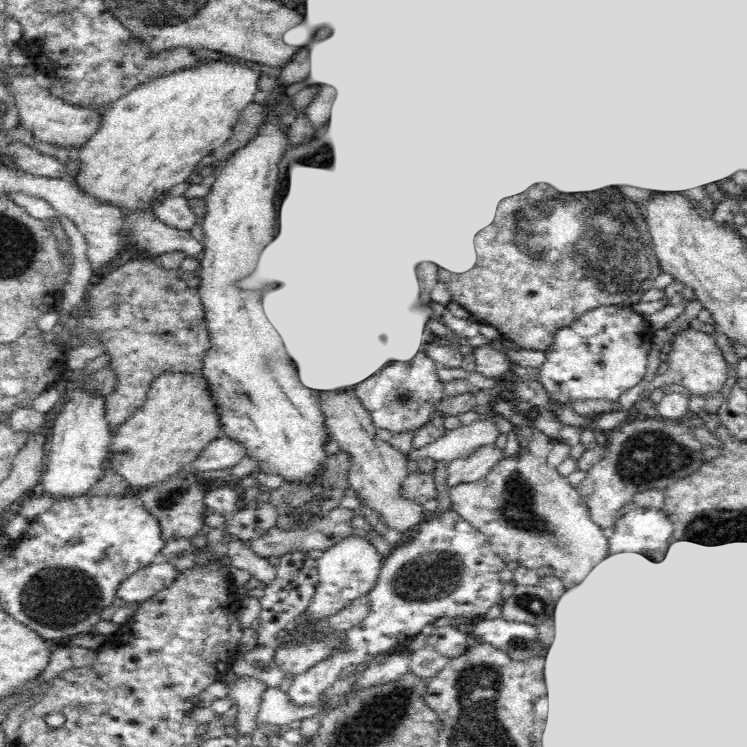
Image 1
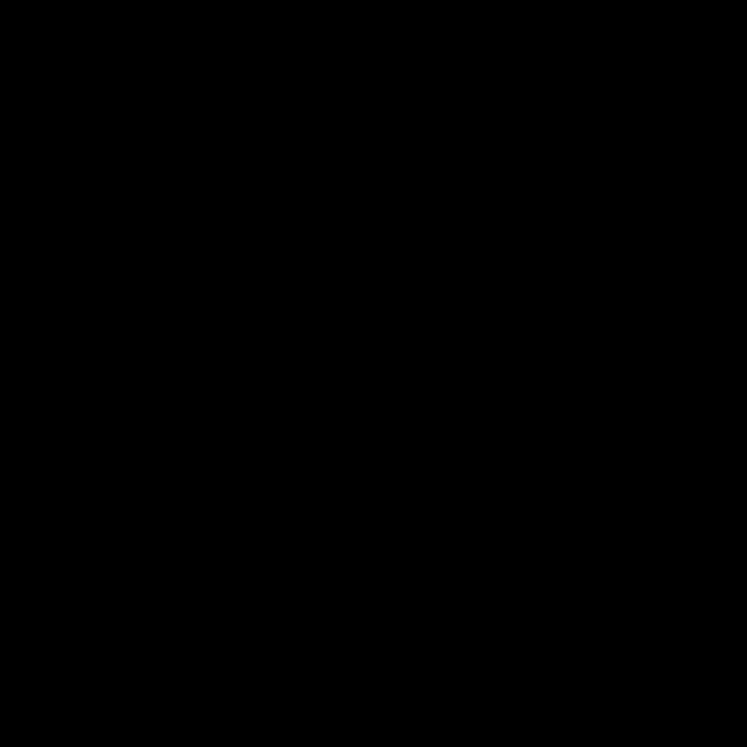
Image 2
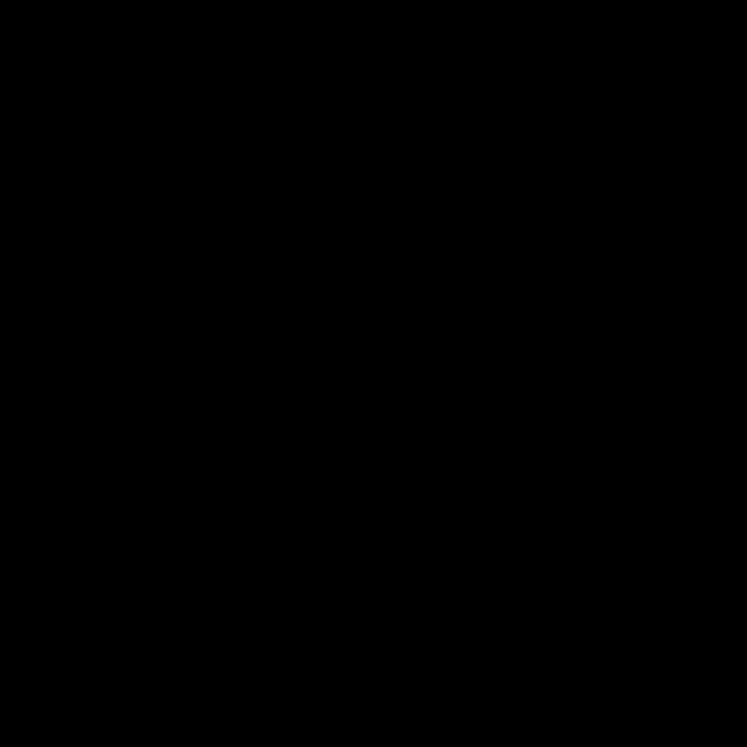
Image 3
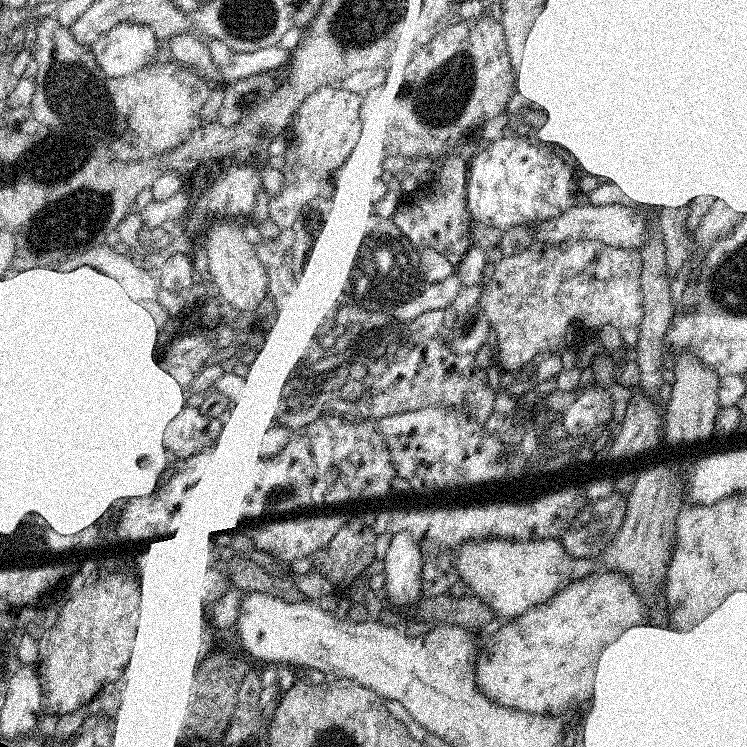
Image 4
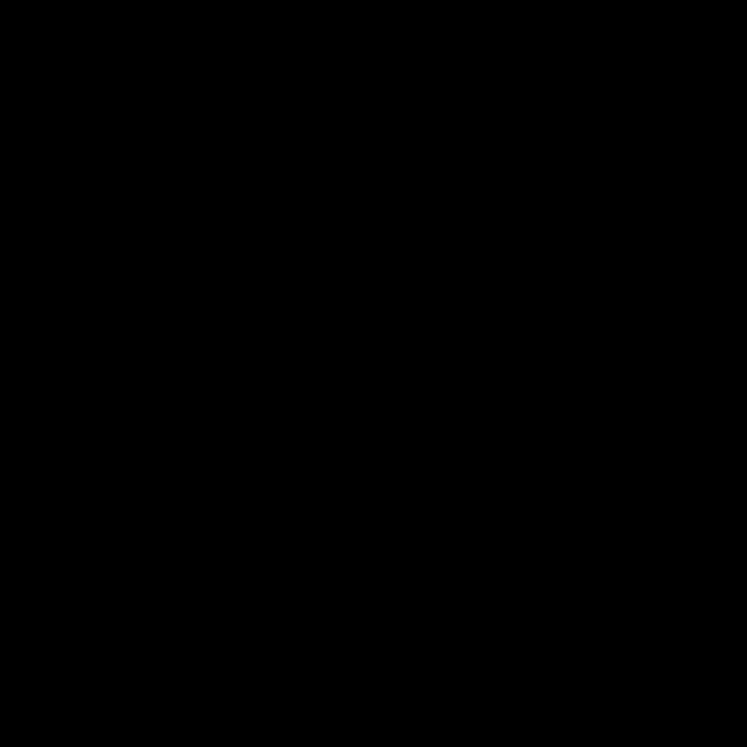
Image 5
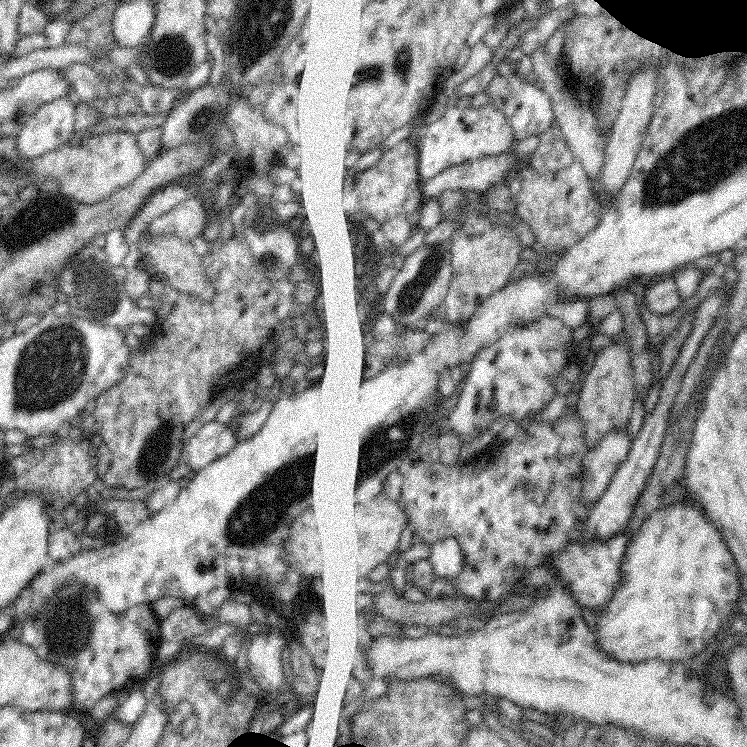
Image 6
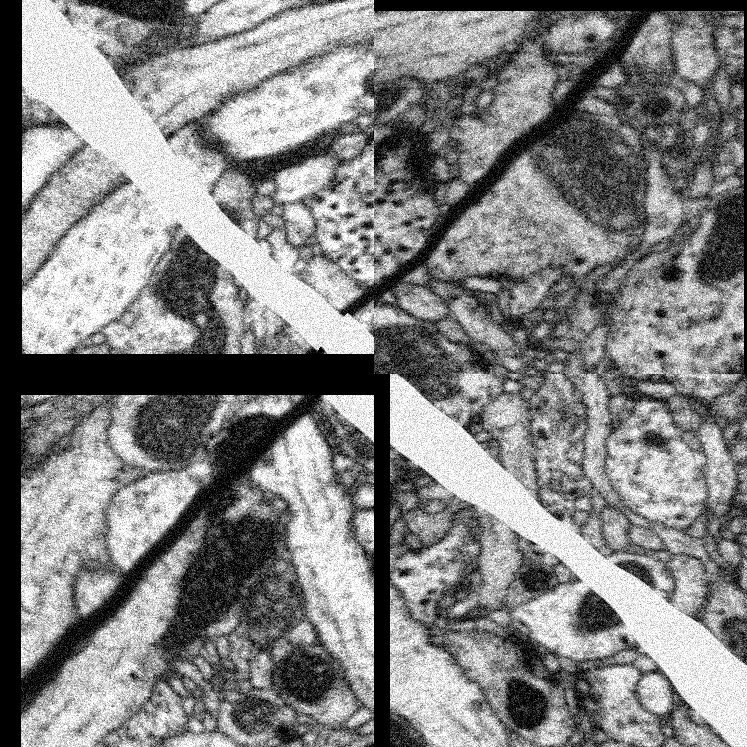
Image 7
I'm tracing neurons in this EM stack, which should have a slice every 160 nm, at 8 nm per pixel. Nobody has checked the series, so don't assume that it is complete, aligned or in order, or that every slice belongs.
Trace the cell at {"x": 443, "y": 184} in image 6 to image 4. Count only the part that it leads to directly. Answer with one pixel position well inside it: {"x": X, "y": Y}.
{"x": 616, "y": 225}

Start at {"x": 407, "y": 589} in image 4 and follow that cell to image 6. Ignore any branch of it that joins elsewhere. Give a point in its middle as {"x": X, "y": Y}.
{"x": 445, "y": 557}

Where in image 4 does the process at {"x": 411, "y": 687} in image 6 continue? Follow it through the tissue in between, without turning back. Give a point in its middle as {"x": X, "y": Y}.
{"x": 332, "y": 746}

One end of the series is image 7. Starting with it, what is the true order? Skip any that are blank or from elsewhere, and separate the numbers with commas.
7, 1, 4, 6

